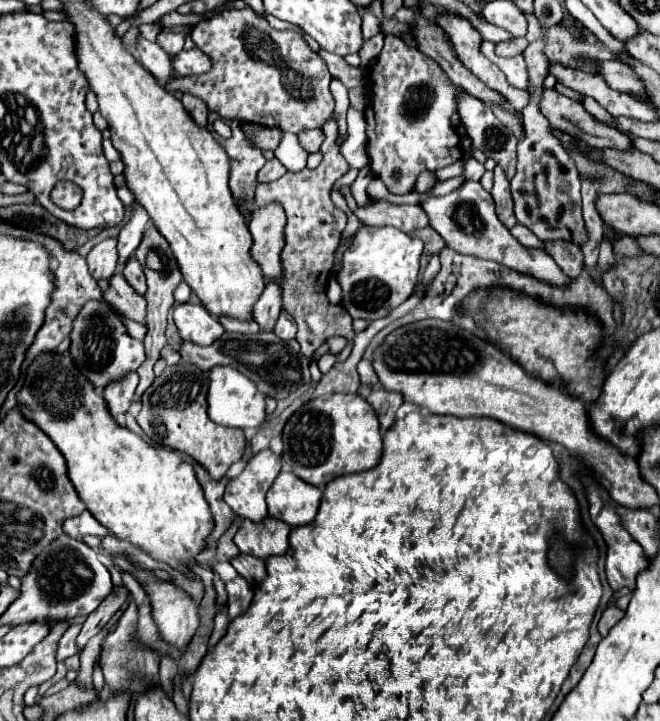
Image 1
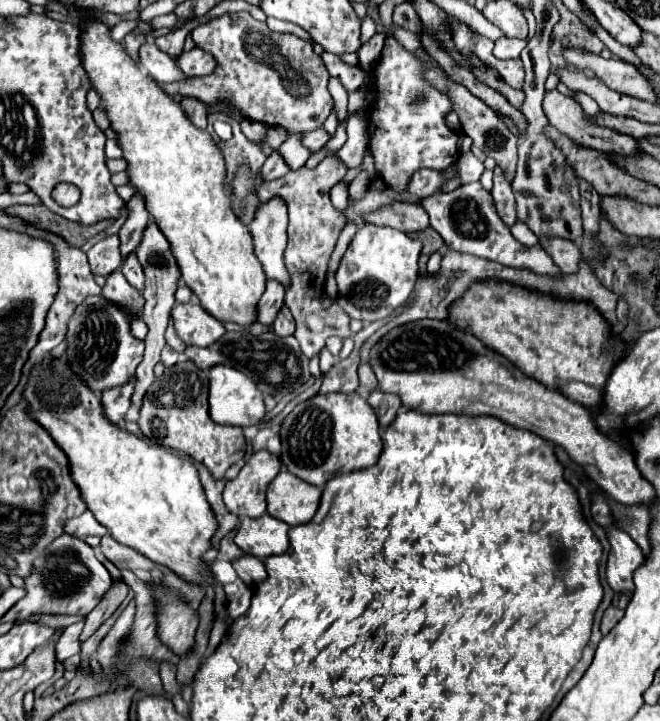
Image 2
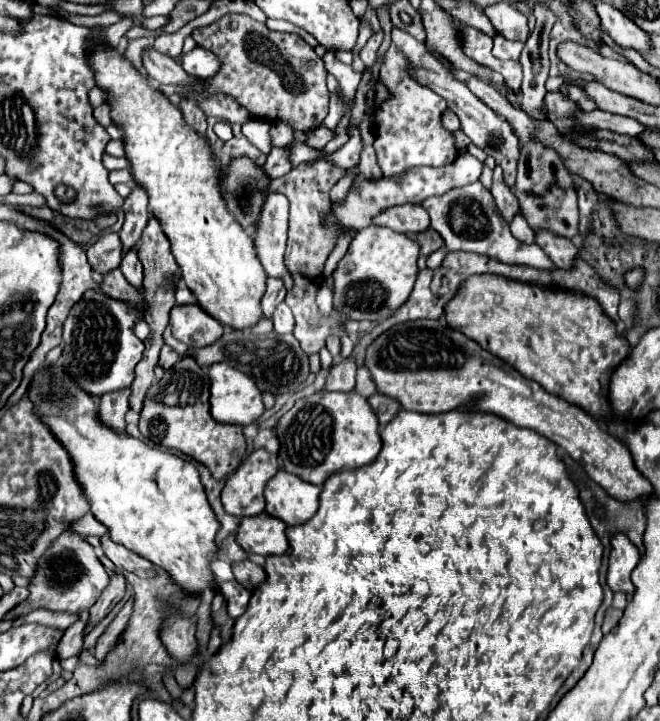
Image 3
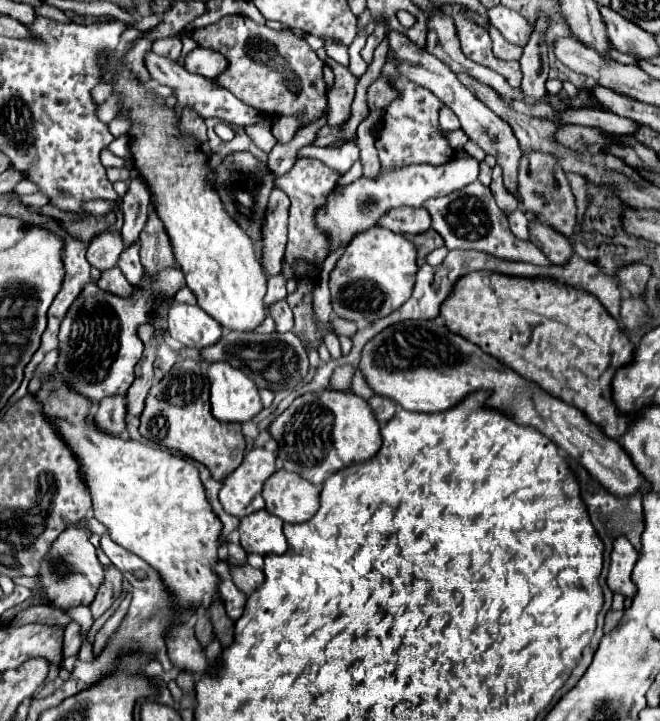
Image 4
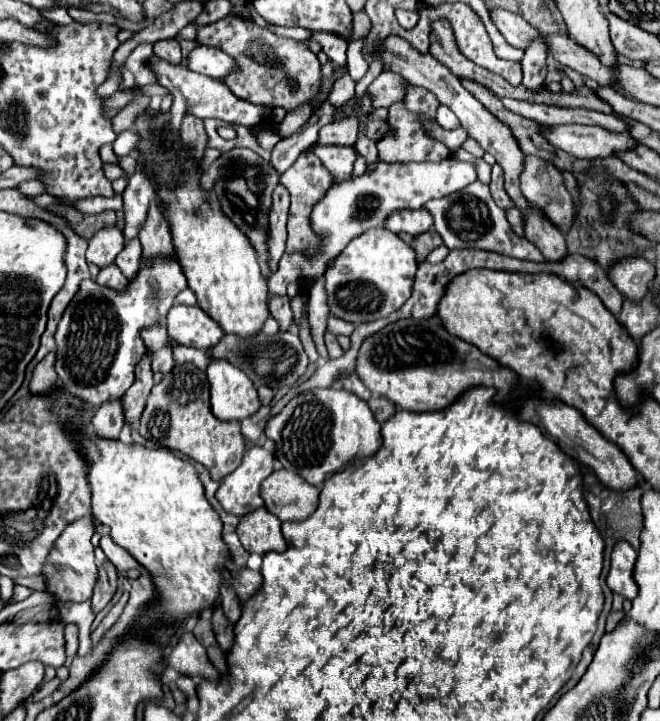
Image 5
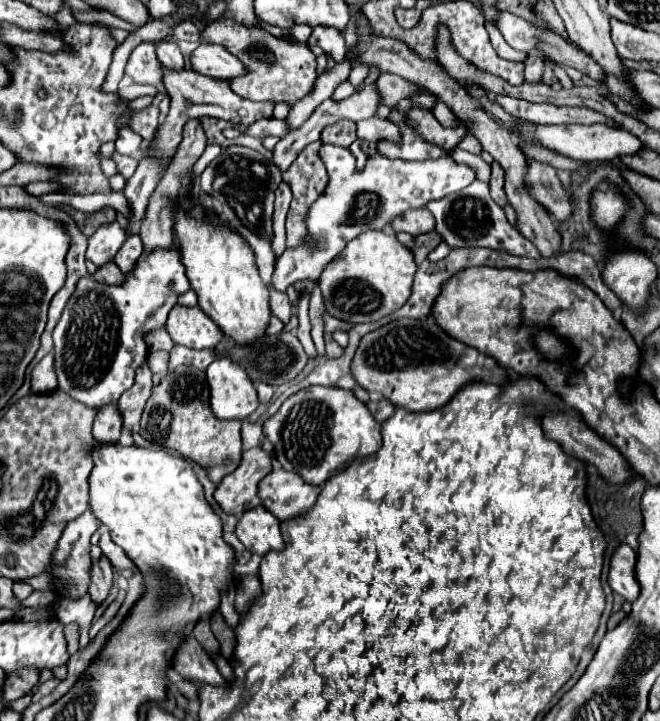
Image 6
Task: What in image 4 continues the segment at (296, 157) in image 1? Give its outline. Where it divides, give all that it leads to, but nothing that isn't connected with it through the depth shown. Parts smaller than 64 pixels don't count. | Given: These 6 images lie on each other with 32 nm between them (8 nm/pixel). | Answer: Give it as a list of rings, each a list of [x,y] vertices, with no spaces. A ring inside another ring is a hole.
[[[350,140],[344,146],[334,148],[334,150],[318,148],[318,146],[306,146],[298,152],[297,160],[300,158],[318,158],[318,160],[330,164],[330,168],[338,170],[340,174],[346,174],[352,168],[352,164],[358,160],[358,152],[360,150],[358,150],[356,140]]]

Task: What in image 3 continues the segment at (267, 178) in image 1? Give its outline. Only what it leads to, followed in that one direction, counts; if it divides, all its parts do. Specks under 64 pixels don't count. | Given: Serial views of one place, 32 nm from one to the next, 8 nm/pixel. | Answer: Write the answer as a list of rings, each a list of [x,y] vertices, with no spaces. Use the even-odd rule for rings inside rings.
[[[272,148],[268,154],[268,160],[264,164],[264,172],[268,178],[280,178],[292,170],[292,164],[288,160],[288,152],[284,148]]]

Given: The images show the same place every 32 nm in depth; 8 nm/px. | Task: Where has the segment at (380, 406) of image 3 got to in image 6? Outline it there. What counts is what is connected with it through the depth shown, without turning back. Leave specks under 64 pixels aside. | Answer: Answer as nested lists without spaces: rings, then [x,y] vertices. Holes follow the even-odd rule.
[[[374,398],[374,400],[370,400],[370,402],[368,402],[368,408],[370,408],[374,420],[380,422],[380,424],[382,424],[384,420],[388,420],[388,418],[394,414],[394,410],[396,410],[396,406],[392,406],[390,400],[384,400],[384,398]]]

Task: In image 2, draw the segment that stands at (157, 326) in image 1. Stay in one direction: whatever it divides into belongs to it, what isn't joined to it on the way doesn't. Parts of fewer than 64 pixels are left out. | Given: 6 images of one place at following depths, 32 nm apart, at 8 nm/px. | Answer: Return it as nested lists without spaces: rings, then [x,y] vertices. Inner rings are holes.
[[[150,222],[144,230],[144,236],[142,236],[142,242],[140,246],[136,248],[136,258],[140,260],[142,268],[144,268],[144,274],[146,274],[146,290],[144,290],[144,298],[146,298],[146,306],[144,306],[144,322],[148,326],[148,334],[144,338],[144,344],[146,344],[146,352],[144,352],[144,360],[140,362],[140,366],[136,368],[136,388],[134,388],[134,396],[132,396],[132,404],[134,406],[140,406],[142,404],[142,396],[146,394],[148,386],[154,382],[154,366],[156,362],[160,360],[160,350],[164,348],[166,340],[164,340],[164,332],[166,332],[166,326],[168,326],[168,318],[170,318],[170,310],[174,306],[174,292],[178,288],[178,282],[180,282],[180,268],[170,252],[170,244],[168,240],[164,238],[164,234],[160,232],[160,228]]]

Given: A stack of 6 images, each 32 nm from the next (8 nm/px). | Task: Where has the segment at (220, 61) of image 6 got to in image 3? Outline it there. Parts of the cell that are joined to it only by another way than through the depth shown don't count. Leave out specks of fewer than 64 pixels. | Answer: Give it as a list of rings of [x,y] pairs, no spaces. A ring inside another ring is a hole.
[[[196,46],[192,52],[182,54],[182,58],[180,58],[180,66],[182,66],[184,72],[188,72],[190,76],[210,78],[210,76],[214,76],[214,74],[218,72],[218,68],[220,68],[220,60],[218,60],[212,52],[208,52],[208,50]]]

